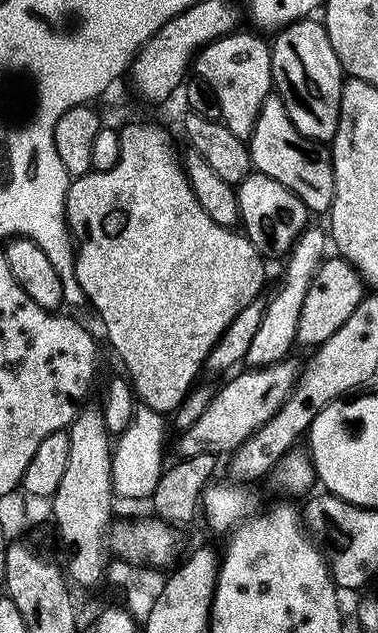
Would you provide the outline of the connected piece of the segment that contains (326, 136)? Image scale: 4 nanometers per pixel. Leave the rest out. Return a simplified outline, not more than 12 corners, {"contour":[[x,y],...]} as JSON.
{"contour":[[325,22],[283,27],[272,87],[304,137],[333,140],[344,72]]}

